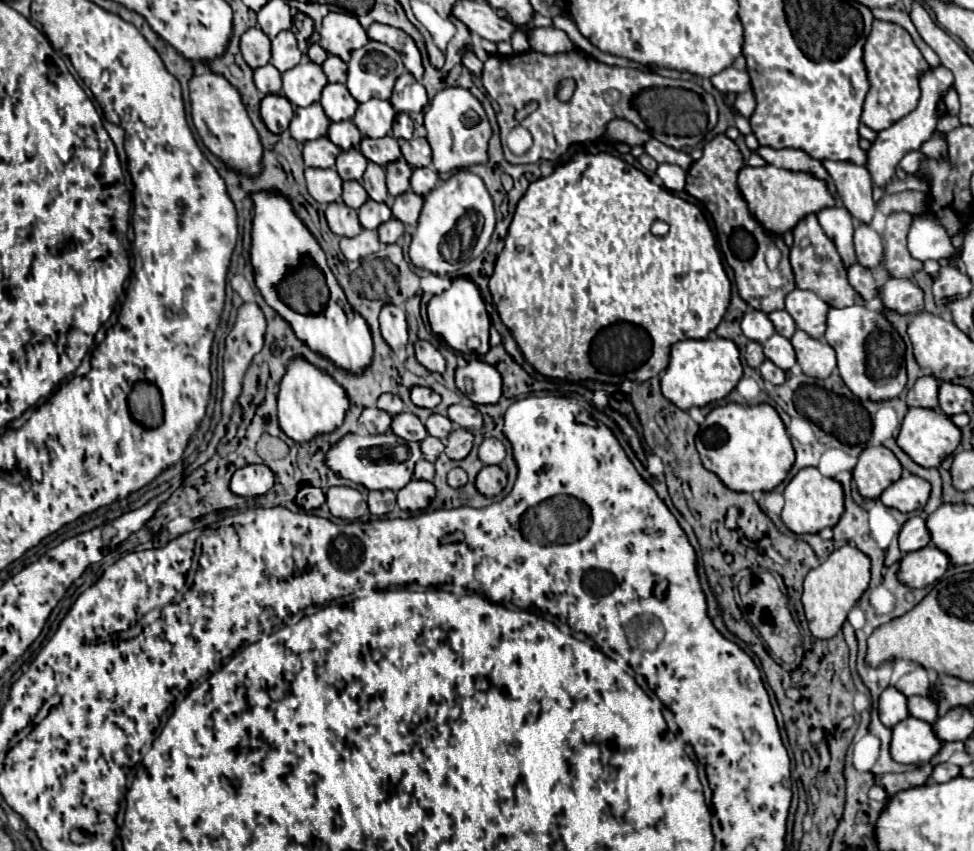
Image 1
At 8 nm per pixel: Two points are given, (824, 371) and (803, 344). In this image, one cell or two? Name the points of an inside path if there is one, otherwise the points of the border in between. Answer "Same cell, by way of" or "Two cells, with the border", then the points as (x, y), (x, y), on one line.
Same cell, by way of (815, 357)

